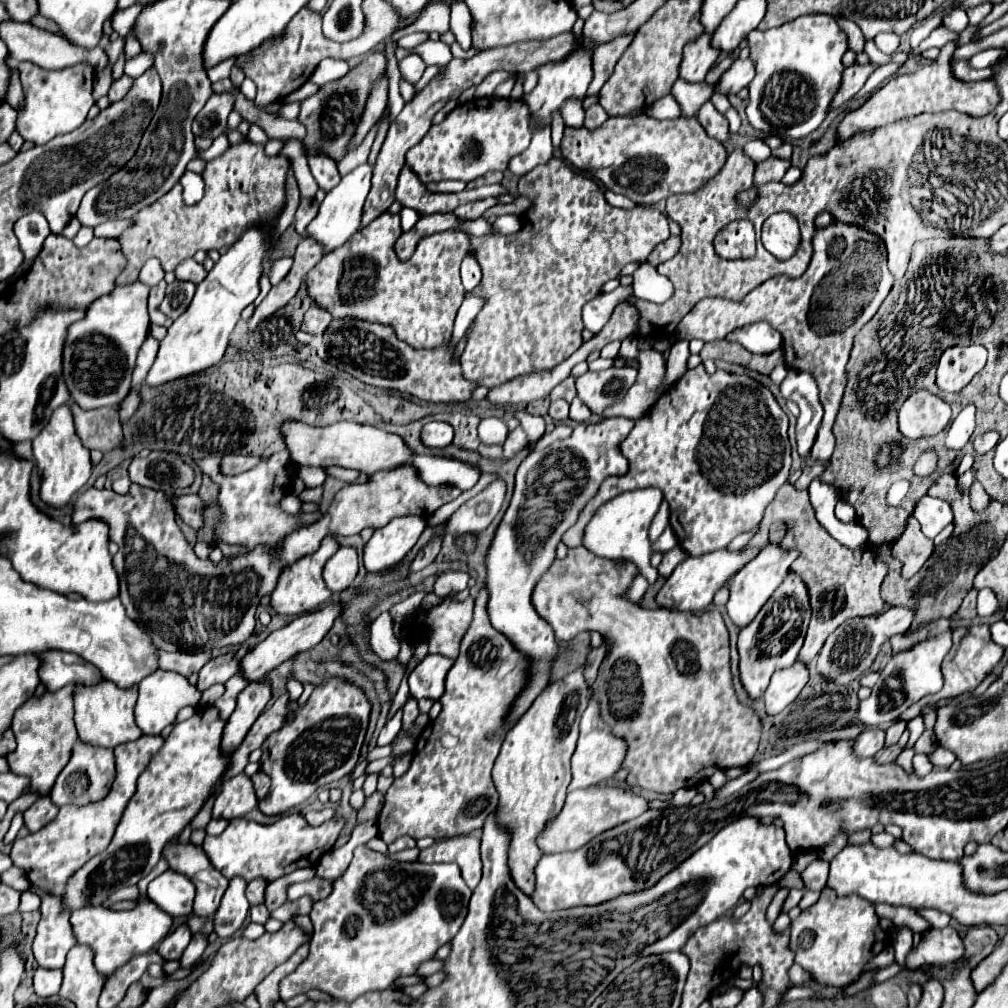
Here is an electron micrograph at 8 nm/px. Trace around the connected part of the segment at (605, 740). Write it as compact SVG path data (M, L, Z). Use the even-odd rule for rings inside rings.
M590 697L588 709L584 711L582 721L580 721L580 743L578 743L576 753L572 757L572 783L570 783L570 791L572 789L582 789L582 787L592 787L592 785L598 785L598 783L614 777L616 771L622 767L626 751L628 751L626 741L620 739L620 737L614 737L610 733L610 727L600 717L598 701L594 697Z

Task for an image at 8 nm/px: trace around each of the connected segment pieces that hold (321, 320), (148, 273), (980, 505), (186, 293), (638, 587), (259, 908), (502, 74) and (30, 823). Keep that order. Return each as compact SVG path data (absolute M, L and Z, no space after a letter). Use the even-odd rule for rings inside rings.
M312 305L312 307L308 309L308 313L306 313L306 317L304 317L302 331L320 337L320 335L326 331L326 327L328 327L330 321L332 321L332 315L330 315L326 309L322 309L322 307L318 307L318 305Z
M158 259L146 261L146 265L142 267L138 279L140 279L144 285L148 285L148 287L154 287L158 281L162 281L162 279L164 279L164 271L162 271L162 267L160 267L160 261L158 261Z
M974 481L974 483L972 483L970 493L972 493L972 507L974 507L974 511L980 512L986 509L986 505L988 505L990 497L988 497L988 493L982 489L982 485L980 485L978 481Z
M188 281L170 283L166 287L166 297L164 297L162 305L160 305L160 311L164 315L168 315L170 319L180 317L186 311L186 305L190 305L190 301L192 301L194 289L196 289L196 285L188 283Z
M638 575L638 577L632 581L630 589L628 589L628 599L630 599L632 603L638 603L638 601L644 597L646 589L648 589L648 581L646 581L642 575Z
M256 905L256 907L252 907L252 909L250 909L250 919L252 919L254 923L264 925L264 923L270 919L270 913L268 913L266 905Z
M494 71L494 73L490 73L490 75L476 87L476 97L478 97L478 99L482 99L482 97L492 97L496 85L502 83L502 81L508 79L508 77L510 77L510 73L506 73L506 71Z
M48 795L38 797L38 801L24 813L24 823L30 831L38 831L48 825L58 815L58 807L50 801Z

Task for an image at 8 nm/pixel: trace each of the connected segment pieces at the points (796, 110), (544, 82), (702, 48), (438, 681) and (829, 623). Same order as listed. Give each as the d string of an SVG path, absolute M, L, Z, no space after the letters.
M822 15L798 17L798 21L790 21L780 27L758 33L756 31L758 29L754 29L748 35L750 59L756 63L758 73L750 83L746 117L754 129L764 131L768 135L792 137L792 139L806 137L814 129L818 129L824 117L830 113L830 103L842 83L842 73L844 73L842 55L848 51L848 37L840 29L834 17L822 17Z
M578 49L572 53L572 57L566 57L562 65L544 65L542 69L536 69L540 75L538 85L530 95L524 97L524 101L530 107L530 115L534 117L534 123L540 127L552 125L552 113L562 109L562 103L568 99L586 99L588 85L592 81L592 69L590 69L590 55L584 49Z
M702 33L694 41L688 41L684 47L684 61L680 65L680 77L686 81L704 81L708 69L716 63L720 51L710 43L712 35Z
M426 655L426 659L410 673L410 697L438 701L444 695L444 679L452 667L452 659Z
M790 483L782 485L782 489L776 493L774 501L768 505L764 513L760 531L752 537L748 545L758 545L758 547L766 545L768 525L774 521L782 521L788 525L786 535L780 545L784 549L800 551L800 557L794 561L792 571L796 571L810 589L812 621L808 627L804 647L800 649L800 655L798 655L802 663L810 663L822 649L828 635L834 633L846 619L872 615L884 607L884 601L880 597L880 585L888 573L888 565L878 559L878 553L872 545L848 549L846 545L838 543L834 537L830 537L830 533L822 525L818 525L814 517L814 509L808 501L808 493L794 489Z

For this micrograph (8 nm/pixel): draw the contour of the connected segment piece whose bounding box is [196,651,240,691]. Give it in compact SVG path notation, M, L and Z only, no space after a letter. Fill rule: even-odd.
M228 651L226 655L218 655L212 661L208 661L202 671L198 673L198 689L208 689L214 683L226 683L234 673L238 673L240 669L240 659L234 657L232 651Z

